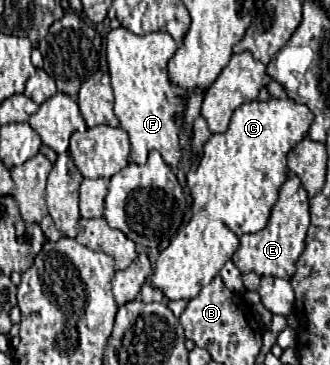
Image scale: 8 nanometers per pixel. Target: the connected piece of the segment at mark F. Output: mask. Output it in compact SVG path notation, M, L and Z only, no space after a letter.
M127 28L107 34L107 64L115 94L115 114L131 140L131 160L145 164L149 150L157 150L163 160L175 168L183 158L179 134L187 110L187 90L169 80L167 64L177 52L177 42L167 32L137 36Z

